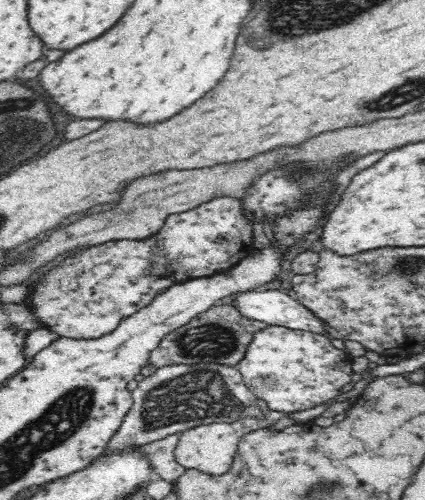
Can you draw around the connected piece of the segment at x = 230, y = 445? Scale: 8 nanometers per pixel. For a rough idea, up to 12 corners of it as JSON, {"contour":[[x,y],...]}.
{"contour":[[270,409],[234,423],[182,432],[174,451],[186,470],[224,475],[243,435],[287,414]]}

